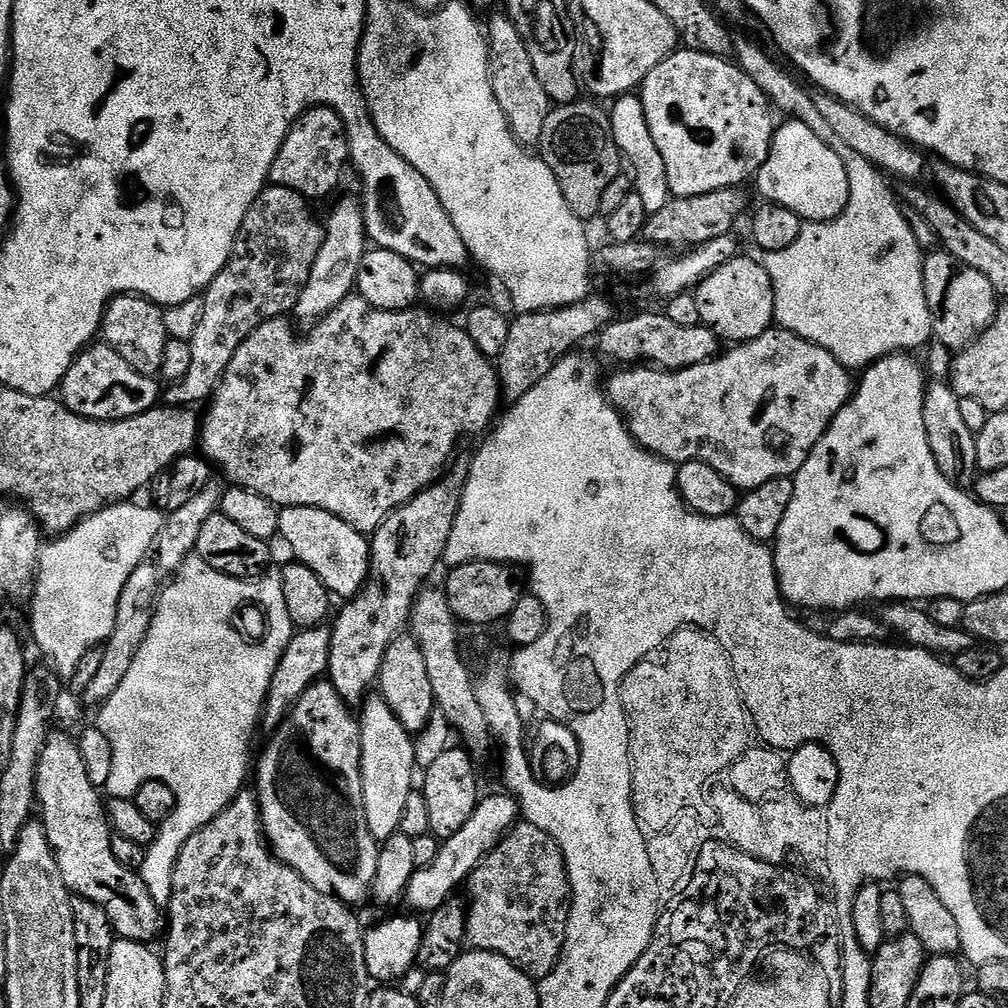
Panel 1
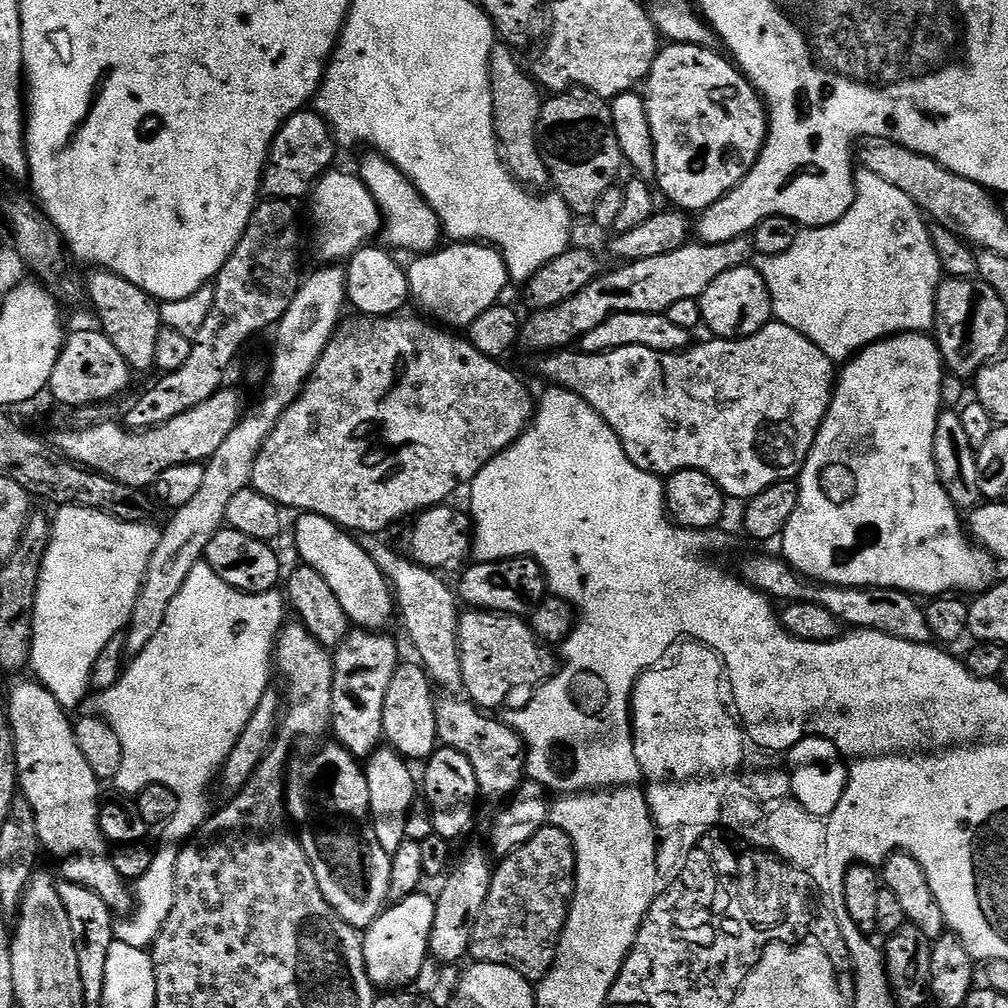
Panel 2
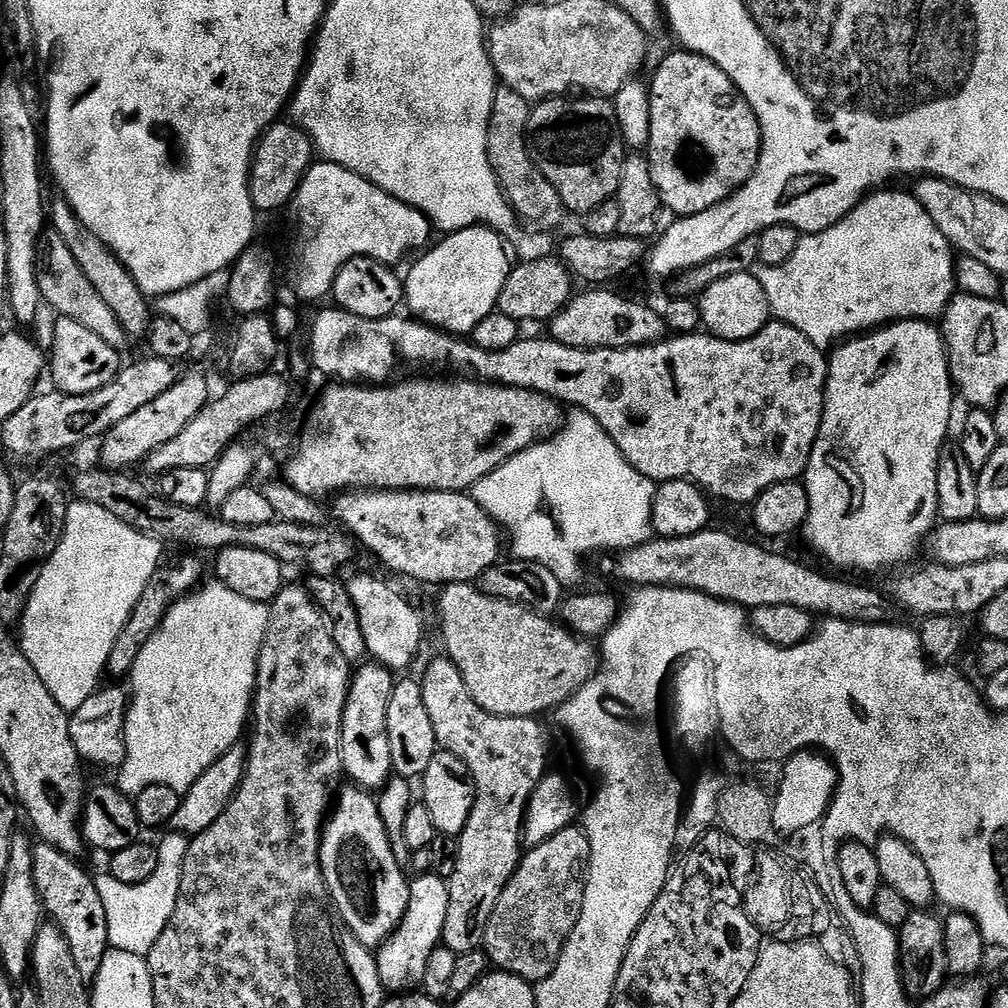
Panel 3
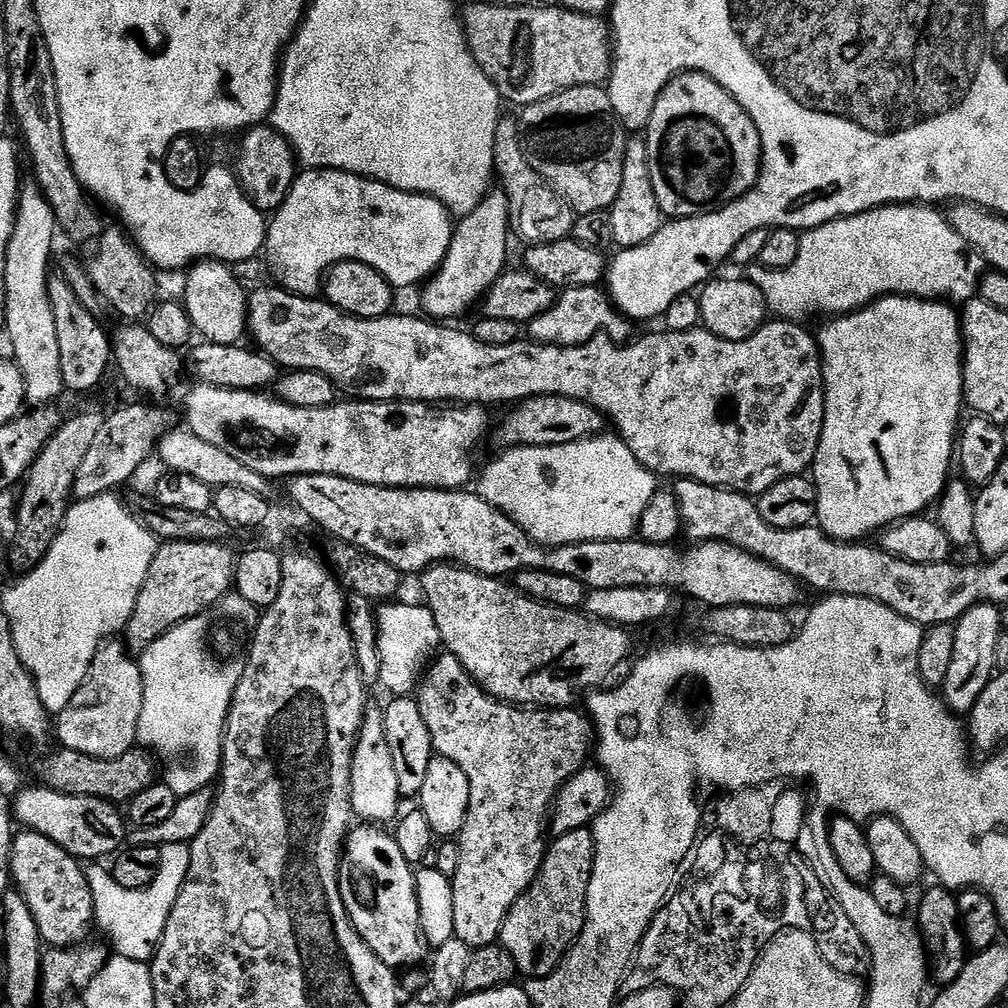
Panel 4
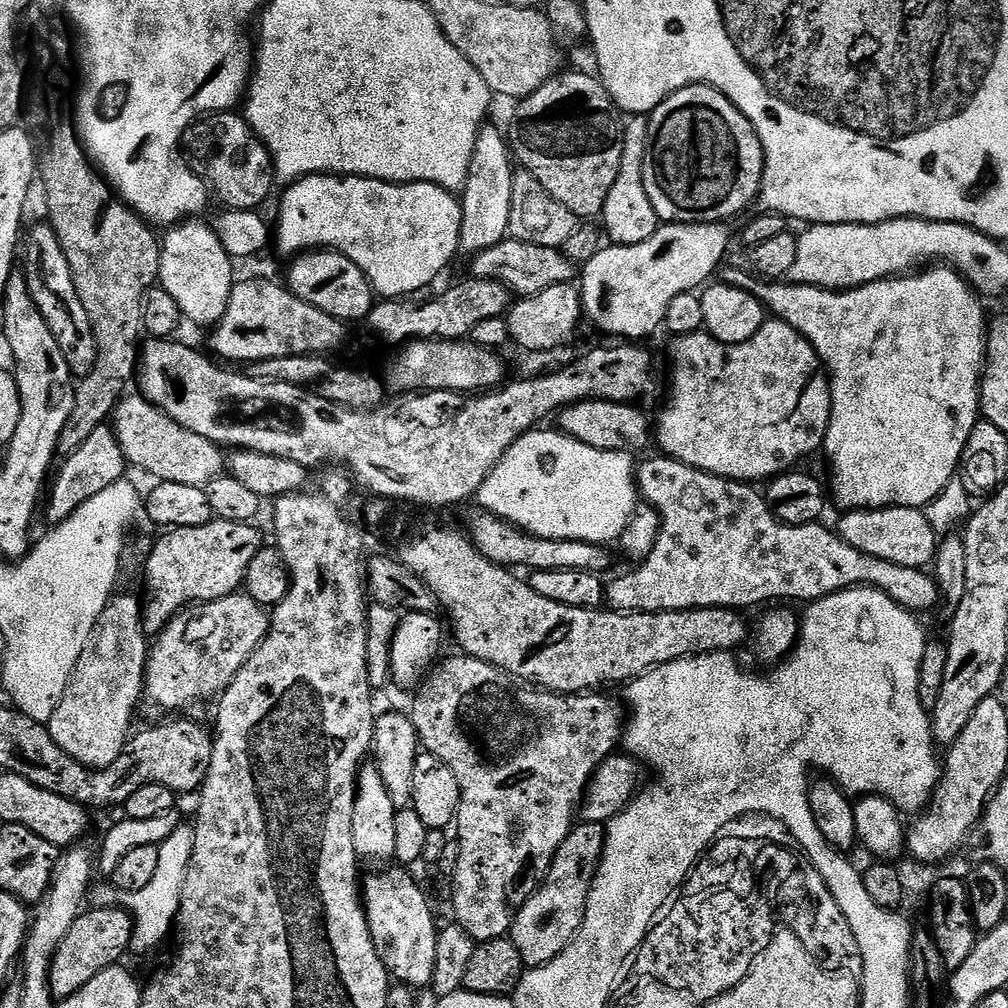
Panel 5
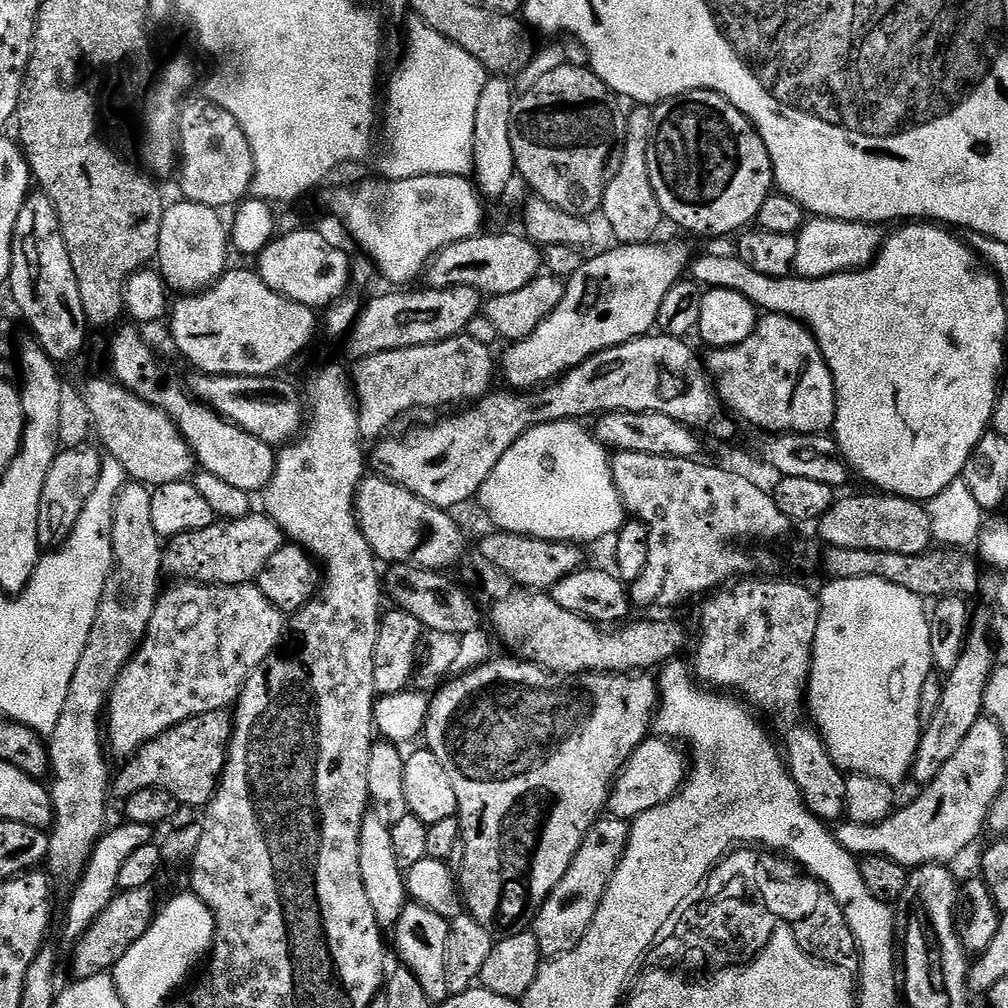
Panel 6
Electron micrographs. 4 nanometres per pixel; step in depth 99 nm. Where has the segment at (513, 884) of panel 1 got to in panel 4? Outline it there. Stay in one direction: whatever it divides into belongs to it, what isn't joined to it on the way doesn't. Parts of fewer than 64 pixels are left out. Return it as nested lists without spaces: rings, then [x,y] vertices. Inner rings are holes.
[[[579,828],[565,836],[555,837],[547,845],[544,861],[540,864],[539,876],[533,880],[532,885],[521,894],[514,902],[512,909],[506,914],[498,941],[503,948],[510,950],[510,958],[514,958],[517,973],[521,977],[543,978],[549,976],[564,961],[568,949],[579,938],[588,913],[588,887],[595,857],[596,843],[592,841],[592,834],[588,828]]]

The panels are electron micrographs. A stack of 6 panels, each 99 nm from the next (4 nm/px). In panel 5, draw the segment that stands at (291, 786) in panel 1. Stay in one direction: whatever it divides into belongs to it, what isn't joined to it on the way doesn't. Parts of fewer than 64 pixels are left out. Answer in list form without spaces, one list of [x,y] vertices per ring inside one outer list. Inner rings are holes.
[[[392,866],[389,872],[376,872],[363,877],[362,903],[368,919],[368,929],[378,958],[388,969],[393,981],[413,990],[427,989],[434,978],[434,954],[438,954],[436,933],[438,923],[432,917],[432,908],[416,885],[411,871]]]

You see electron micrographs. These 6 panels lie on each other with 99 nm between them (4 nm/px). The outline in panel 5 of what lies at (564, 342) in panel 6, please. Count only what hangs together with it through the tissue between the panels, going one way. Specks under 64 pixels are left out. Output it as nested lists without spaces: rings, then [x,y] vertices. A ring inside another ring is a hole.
[[[724,222],[715,224],[669,224],[657,228],[656,233],[646,242],[634,246],[604,246],[588,264],[583,265],[578,276],[580,303],[583,319],[588,319],[600,332],[608,336],[624,336],[625,341],[640,342],[643,336],[659,329],[666,318],[666,306],[670,298],[678,294],[696,292],[703,289],[713,279],[712,276],[725,263],[724,255],[728,252],[728,228]]]

